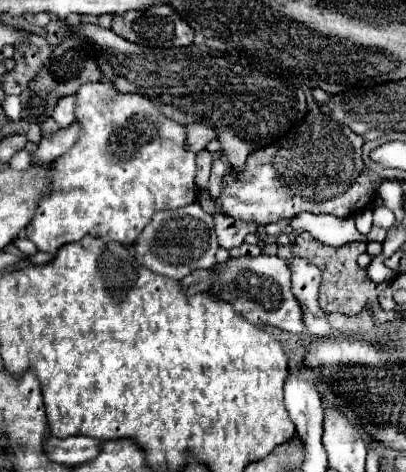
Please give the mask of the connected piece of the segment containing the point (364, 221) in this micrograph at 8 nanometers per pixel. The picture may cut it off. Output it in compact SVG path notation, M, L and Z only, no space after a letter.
M370 208L360 210L360 212L354 216L354 220L356 220L356 228L360 230L360 234L368 234L370 228L372 228L372 210L370 210Z

